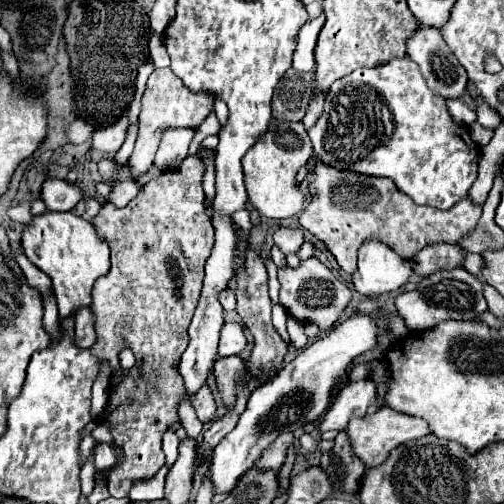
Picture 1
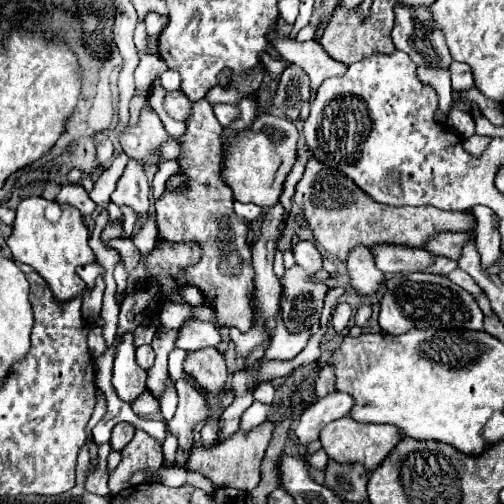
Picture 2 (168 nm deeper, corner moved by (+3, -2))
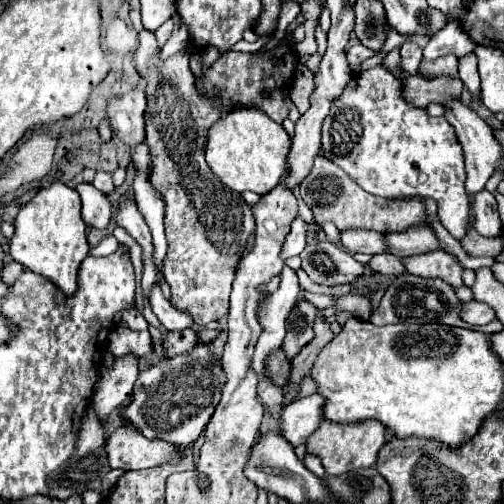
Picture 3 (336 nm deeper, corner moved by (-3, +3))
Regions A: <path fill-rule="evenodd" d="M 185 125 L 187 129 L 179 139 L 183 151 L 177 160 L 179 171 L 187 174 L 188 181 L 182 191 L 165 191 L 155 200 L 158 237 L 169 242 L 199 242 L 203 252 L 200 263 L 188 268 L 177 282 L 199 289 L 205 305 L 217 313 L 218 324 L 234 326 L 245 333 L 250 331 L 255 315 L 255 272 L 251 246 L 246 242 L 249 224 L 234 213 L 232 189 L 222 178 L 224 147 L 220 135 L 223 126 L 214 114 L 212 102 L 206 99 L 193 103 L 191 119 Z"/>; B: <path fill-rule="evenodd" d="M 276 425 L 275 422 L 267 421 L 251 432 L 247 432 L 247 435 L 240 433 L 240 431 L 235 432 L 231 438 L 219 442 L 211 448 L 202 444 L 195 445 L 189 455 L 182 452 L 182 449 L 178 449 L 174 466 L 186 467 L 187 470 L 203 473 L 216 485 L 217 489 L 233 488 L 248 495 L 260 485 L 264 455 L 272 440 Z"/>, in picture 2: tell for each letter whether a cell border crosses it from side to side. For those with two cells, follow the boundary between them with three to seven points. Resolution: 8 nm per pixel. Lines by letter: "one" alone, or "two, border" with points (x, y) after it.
A: one
B: one

